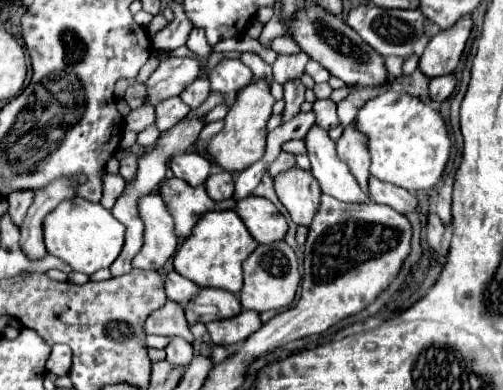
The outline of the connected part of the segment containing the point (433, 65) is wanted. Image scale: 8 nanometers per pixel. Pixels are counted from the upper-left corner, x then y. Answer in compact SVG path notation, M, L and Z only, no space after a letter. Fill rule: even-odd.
M465 17L465 19L459 19L451 29L439 31L427 43L425 53L421 55L421 61L419 61L419 69L427 77L453 73L455 67L459 65L465 43L471 35L471 27L473 27L473 19Z

